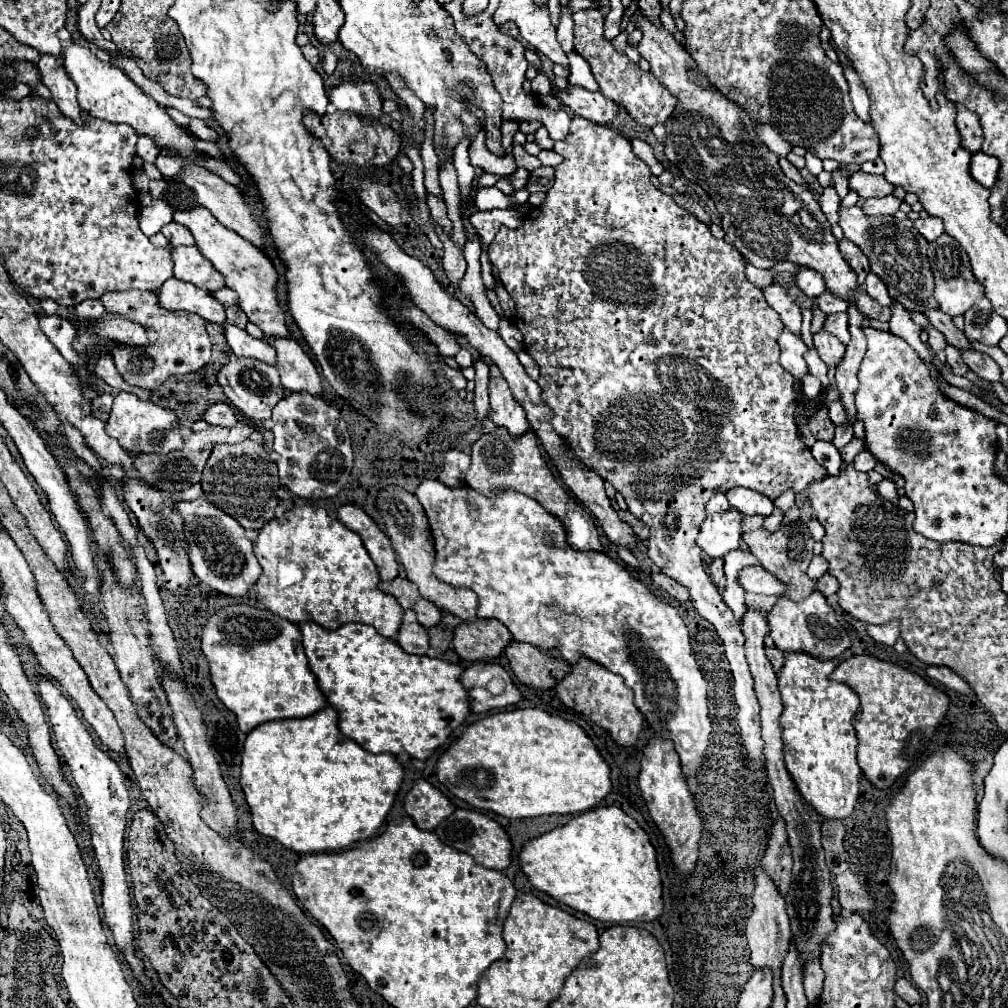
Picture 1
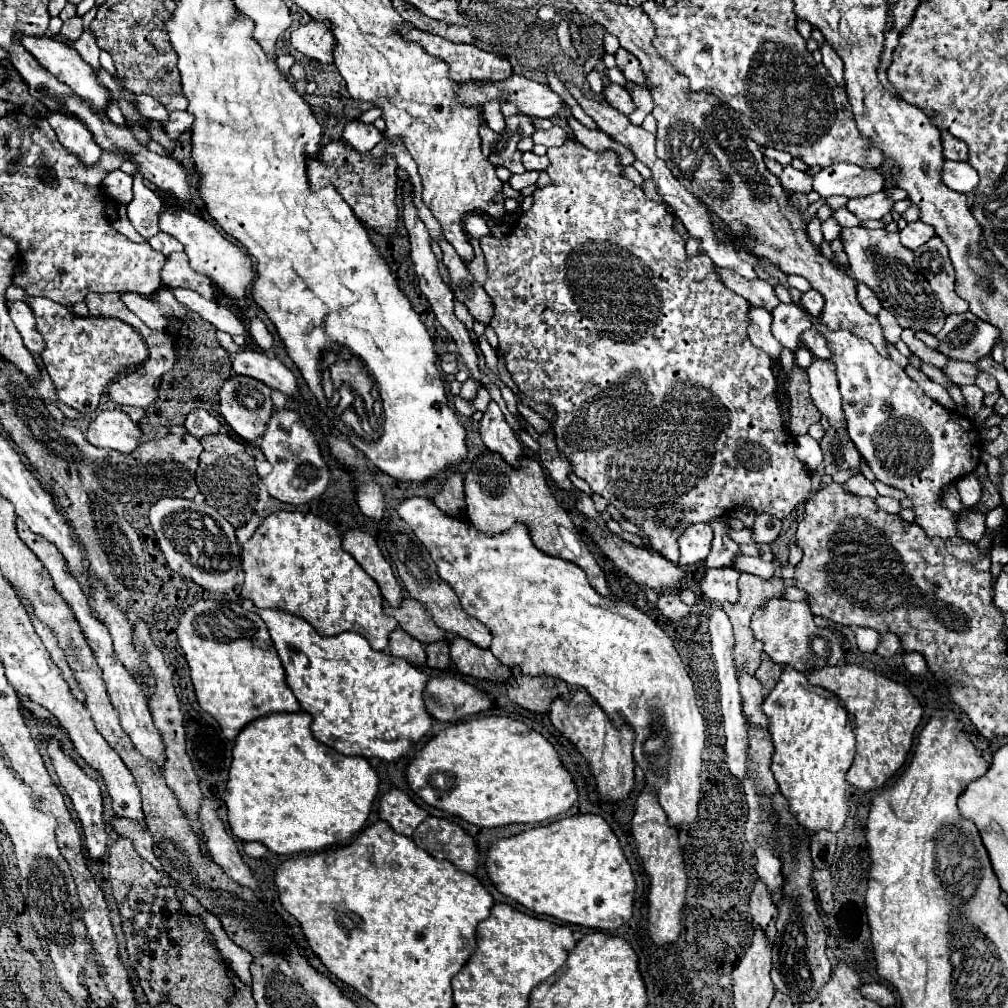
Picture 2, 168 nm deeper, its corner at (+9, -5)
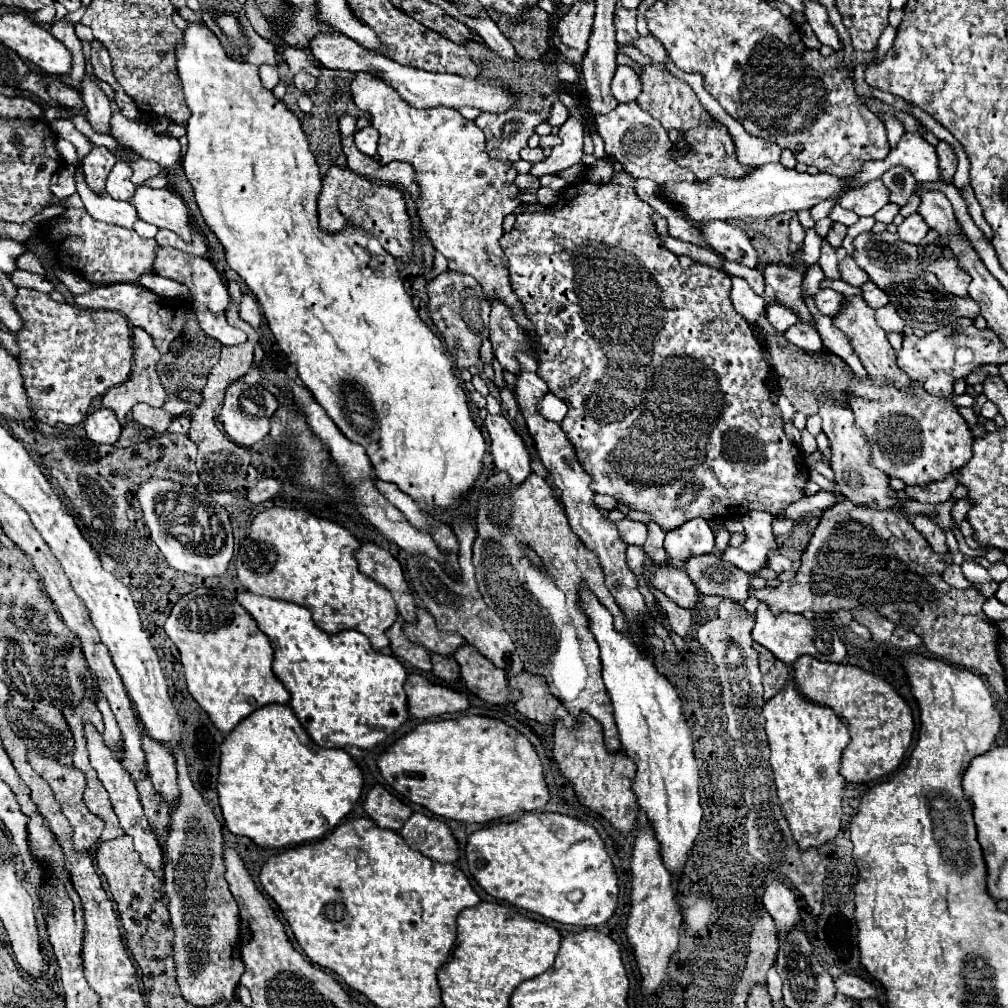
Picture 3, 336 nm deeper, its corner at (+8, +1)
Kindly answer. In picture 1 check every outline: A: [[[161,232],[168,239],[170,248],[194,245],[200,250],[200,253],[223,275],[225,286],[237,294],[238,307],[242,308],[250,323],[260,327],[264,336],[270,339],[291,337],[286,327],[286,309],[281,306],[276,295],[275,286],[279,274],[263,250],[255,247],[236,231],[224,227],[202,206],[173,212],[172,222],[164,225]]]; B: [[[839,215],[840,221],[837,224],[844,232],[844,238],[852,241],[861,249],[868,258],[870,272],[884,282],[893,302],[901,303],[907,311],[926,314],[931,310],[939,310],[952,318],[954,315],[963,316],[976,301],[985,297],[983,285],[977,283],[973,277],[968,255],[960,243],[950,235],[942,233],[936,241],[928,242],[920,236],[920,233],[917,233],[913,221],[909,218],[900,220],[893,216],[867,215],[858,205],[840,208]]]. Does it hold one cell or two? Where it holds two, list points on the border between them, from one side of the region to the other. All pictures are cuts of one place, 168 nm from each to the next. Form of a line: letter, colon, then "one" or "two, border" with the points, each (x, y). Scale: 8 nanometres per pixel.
A: two, border (172, 220), (181, 224), (191, 234), (195, 245)
B: two, border (929, 242), (926, 248), (926, 255), (934, 282), (933, 296), (937, 301), (939, 309)

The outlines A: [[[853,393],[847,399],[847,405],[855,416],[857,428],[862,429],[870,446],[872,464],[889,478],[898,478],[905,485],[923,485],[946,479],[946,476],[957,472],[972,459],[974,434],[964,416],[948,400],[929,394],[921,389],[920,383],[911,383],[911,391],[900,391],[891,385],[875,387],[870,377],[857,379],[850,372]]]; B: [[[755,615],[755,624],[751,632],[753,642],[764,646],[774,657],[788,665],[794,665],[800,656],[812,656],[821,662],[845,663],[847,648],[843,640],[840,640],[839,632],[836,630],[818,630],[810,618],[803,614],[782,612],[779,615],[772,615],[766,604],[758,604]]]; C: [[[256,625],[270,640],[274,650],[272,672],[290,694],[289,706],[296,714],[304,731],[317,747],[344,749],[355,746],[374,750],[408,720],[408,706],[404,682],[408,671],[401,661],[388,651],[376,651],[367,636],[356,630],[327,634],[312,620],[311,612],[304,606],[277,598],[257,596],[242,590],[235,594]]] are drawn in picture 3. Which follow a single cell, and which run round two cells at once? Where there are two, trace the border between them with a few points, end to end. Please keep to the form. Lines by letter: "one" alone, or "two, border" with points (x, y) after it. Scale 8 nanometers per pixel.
A: one
B: one
C: one

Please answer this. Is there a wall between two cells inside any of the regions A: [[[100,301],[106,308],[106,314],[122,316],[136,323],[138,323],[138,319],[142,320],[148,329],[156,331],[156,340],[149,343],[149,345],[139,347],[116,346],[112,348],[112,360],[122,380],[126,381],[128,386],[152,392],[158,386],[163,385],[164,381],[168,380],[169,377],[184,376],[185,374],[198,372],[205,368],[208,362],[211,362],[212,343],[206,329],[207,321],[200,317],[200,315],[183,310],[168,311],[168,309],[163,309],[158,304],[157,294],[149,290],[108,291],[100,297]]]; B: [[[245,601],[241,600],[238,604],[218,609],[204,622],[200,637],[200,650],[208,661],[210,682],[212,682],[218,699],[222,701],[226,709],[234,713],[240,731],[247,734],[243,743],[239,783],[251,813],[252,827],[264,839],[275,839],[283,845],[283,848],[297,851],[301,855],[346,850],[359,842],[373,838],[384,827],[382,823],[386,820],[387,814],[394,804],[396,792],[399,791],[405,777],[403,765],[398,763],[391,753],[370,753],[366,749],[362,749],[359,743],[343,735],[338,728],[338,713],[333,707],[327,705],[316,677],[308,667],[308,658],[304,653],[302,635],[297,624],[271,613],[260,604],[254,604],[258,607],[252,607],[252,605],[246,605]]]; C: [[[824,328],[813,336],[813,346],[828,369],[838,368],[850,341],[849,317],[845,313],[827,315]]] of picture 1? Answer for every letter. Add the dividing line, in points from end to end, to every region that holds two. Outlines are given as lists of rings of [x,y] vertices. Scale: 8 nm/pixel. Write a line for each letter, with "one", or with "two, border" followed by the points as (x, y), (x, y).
A: one
B: two, border (327, 705), (307, 716), (280, 718), (261, 722), (246, 733)
C: two, border (823, 330), (830, 332), (844, 346)

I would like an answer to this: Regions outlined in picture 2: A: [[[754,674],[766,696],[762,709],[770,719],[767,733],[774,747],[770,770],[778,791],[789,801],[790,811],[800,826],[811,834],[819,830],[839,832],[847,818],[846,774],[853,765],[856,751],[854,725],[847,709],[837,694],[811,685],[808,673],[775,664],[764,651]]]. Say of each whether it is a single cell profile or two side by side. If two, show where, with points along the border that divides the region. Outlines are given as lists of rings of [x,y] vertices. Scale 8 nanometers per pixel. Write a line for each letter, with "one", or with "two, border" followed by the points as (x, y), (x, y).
A: two, border (782, 667), (778, 680), (767, 696)

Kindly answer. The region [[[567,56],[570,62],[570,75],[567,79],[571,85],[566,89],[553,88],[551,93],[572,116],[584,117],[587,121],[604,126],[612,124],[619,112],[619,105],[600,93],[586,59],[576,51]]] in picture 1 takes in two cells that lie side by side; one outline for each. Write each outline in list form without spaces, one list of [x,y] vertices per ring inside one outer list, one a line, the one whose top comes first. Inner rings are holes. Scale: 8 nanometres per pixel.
[[[572,51],[570,55],[567,55],[570,62],[570,75],[568,75],[568,81],[572,85],[579,85],[590,91],[598,91],[598,83],[593,77],[591,67],[580,54],[576,51]]]
[[[568,85],[566,89],[553,88],[552,92],[563,108],[572,116],[584,117],[600,125],[610,125],[617,117],[619,105],[604,97],[600,91],[590,91],[579,85]]]

